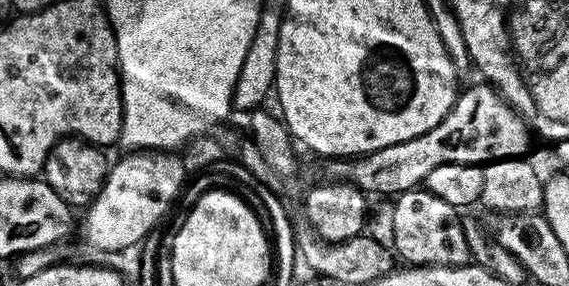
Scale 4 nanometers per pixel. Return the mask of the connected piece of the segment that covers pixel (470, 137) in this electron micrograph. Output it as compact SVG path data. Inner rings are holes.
M480 81L458 94L453 108L435 125L435 129L427 129L419 137L411 137L411 141L399 141L395 145L387 145L378 151L370 151L367 155L345 157L345 180L353 184L361 192L375 195L374 197L396 197L405 191L420 188L425 179L435 169L435 165L467 165L475 163L484 165L495 159L516 159L528 156L529 127L525 124L526 116L518 108L512 107L496 87L488 82Z

